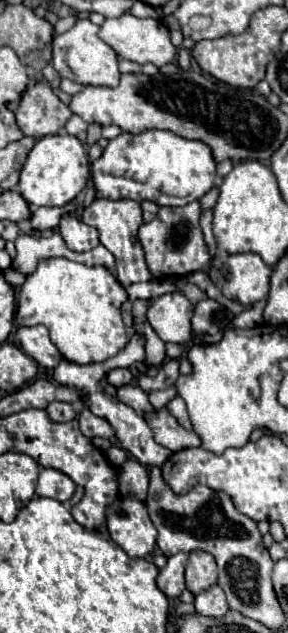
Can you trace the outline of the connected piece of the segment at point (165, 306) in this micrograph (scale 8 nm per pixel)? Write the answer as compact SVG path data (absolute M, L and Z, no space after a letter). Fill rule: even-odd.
M167 293L151 303L147 321L165 343L189 343L191 341L191 317L193 305L183 293Z

